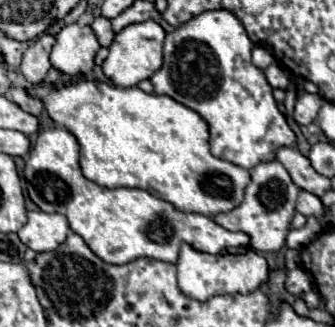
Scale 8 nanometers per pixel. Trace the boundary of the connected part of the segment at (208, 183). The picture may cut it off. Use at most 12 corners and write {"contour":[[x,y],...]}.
{"contour":[[32,85],[86,179],[216,217],[250,173],[166,95]]}

